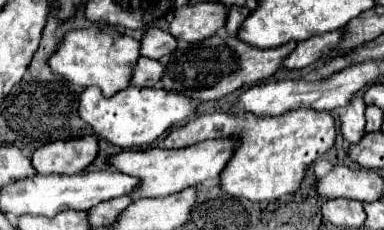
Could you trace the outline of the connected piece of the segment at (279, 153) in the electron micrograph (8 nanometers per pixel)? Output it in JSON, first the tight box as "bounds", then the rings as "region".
{"bounds":[164,109,336,203],"region":[[[296,109],[280,117],[248,115],[246,119],[234,119],[230,113],[212,113],[200,115],[186,125],[172,129],[164,139],[164,147],[188,147],[204,139],[218,139],[230,135],[240,135],[240,147],[222,171],[220,185],[228,195],[262,203],[290,197],[300,189],[308,165],[334,147],[336,121],[330,111],[316,109]]]}

